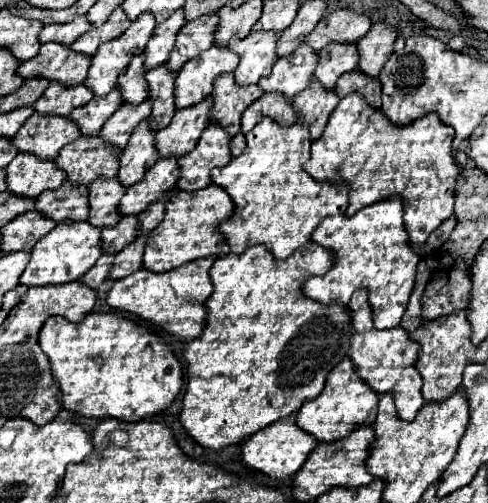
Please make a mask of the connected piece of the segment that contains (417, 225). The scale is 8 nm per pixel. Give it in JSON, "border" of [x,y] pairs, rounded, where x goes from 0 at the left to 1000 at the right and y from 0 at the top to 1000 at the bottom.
{"border":[[[721,185],[709,189],[684,225],[672,237],[672,249],[652,280],[639,284],[639,308],[627,324],[627,344],[643,360],[672,360],[672,364],[709,364],[717,372],[717,404],[709,416],[709,427],[725,427],[742,412],[754,412],[762,404],[775,404],[775,396],[799,396],[803,388],[820,392],[828,404],[828,455],[836,463],[840,491],[869,515],[869,487],[877,467],[914,439],[930,419],[930,364],[943,348],[943,332],[934,328],[922,288],[926,288],[930,256],[906,249],[906,241],[893,229],[869,229],[865,237],[852,237],[836,252],[807,252],[783,221],[766,221],[750,209],[742,189]]]}

